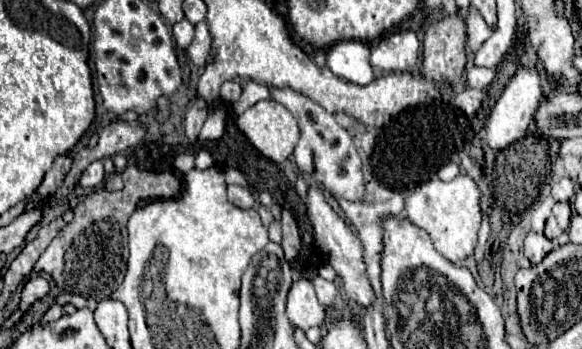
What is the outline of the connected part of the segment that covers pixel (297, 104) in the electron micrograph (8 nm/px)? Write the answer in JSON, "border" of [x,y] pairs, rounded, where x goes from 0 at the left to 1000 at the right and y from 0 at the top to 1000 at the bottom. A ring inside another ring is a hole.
{"border":[[[466,252],[466,281],[486,298],[510,344],[517,372],[517,401],[507,418],[507,464],[521,499],[552,521],[552,533],[572,556],[582,556],[603,579],[627,573],[627,533],[624,533],[624,493],[620,493],[620,453],[610,430],[607,395],[600,378],[579,355],[576,332],[565,327],[555,304],[541,298],[527,275],[517,275],[497,252]]]}

